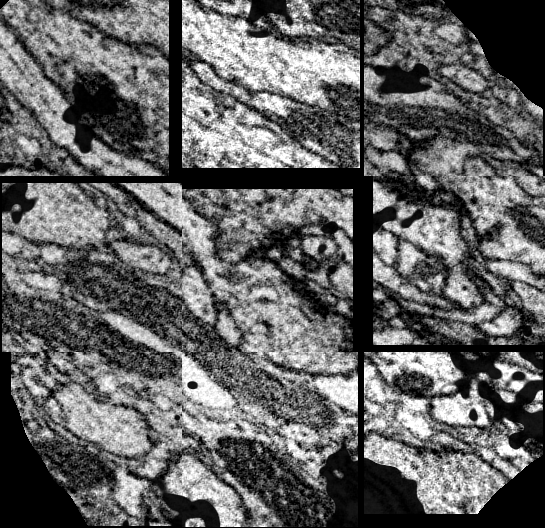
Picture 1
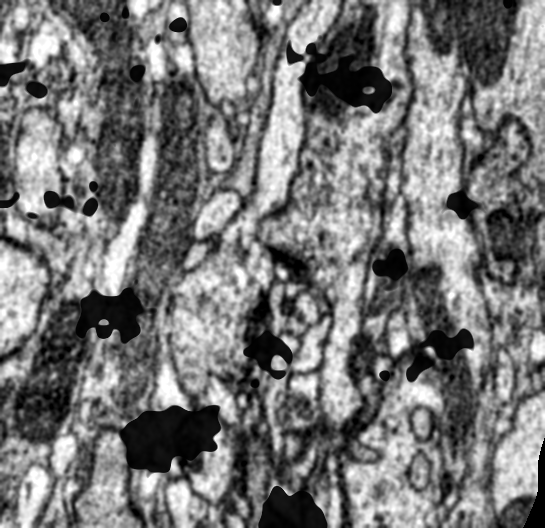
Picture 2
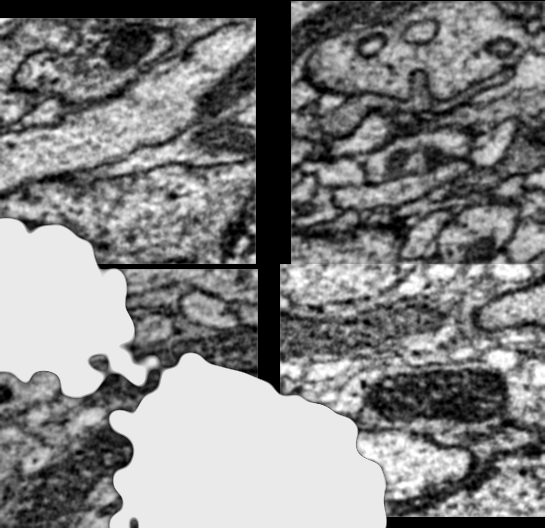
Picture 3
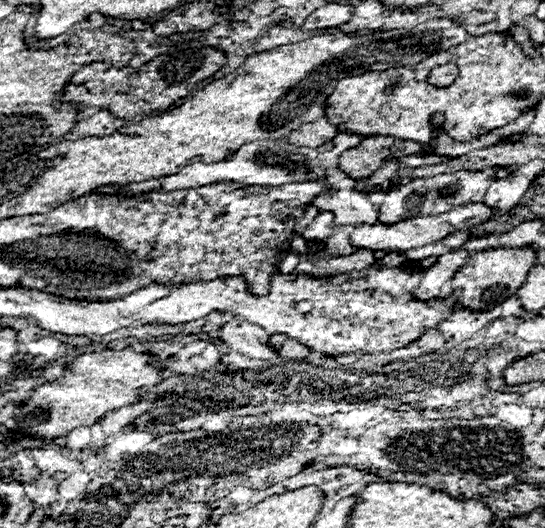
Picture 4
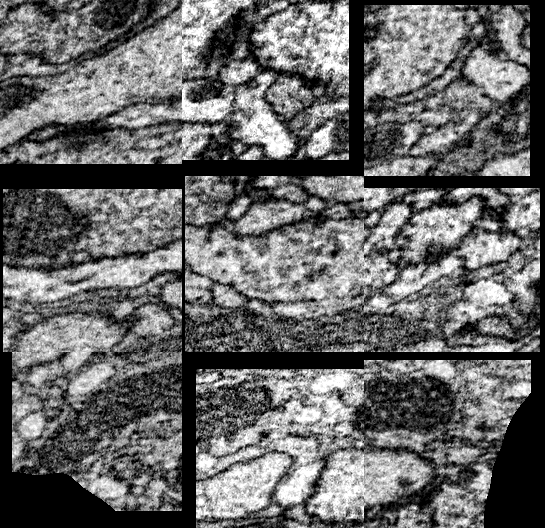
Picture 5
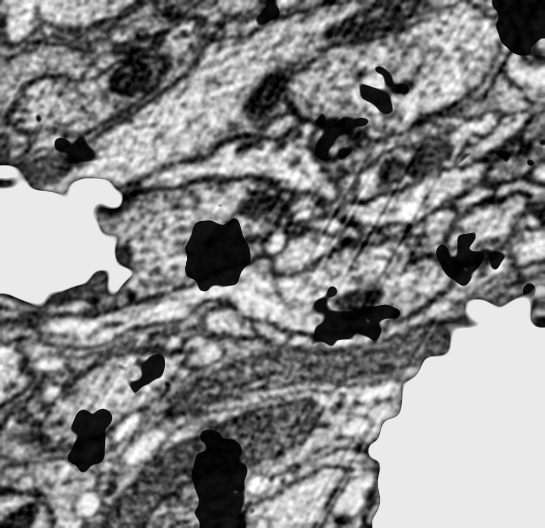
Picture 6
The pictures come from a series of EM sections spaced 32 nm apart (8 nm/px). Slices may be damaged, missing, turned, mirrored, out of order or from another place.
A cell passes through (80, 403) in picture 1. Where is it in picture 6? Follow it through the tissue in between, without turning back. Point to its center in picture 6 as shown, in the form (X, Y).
(300, 507)

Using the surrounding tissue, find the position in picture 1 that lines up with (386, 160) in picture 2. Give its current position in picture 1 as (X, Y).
(220, 93)

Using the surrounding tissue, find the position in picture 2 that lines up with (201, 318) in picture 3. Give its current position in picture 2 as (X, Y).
(214, 203)

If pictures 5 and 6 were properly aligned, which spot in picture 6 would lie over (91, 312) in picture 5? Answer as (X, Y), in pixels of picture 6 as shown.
(140, 352)

